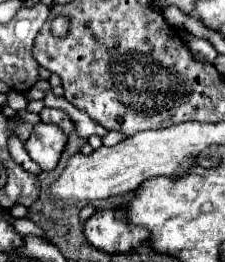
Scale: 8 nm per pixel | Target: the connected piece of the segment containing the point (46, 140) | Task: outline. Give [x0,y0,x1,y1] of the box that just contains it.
[25,122,67,172]

